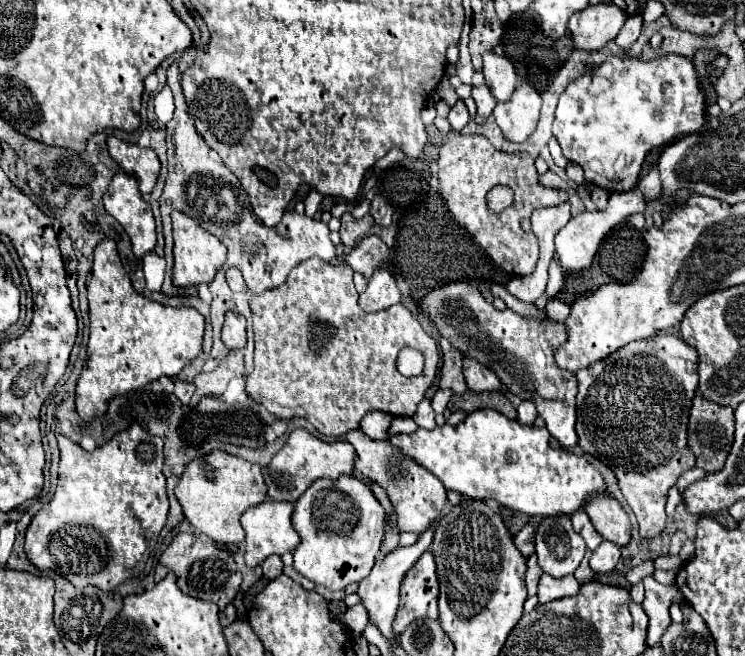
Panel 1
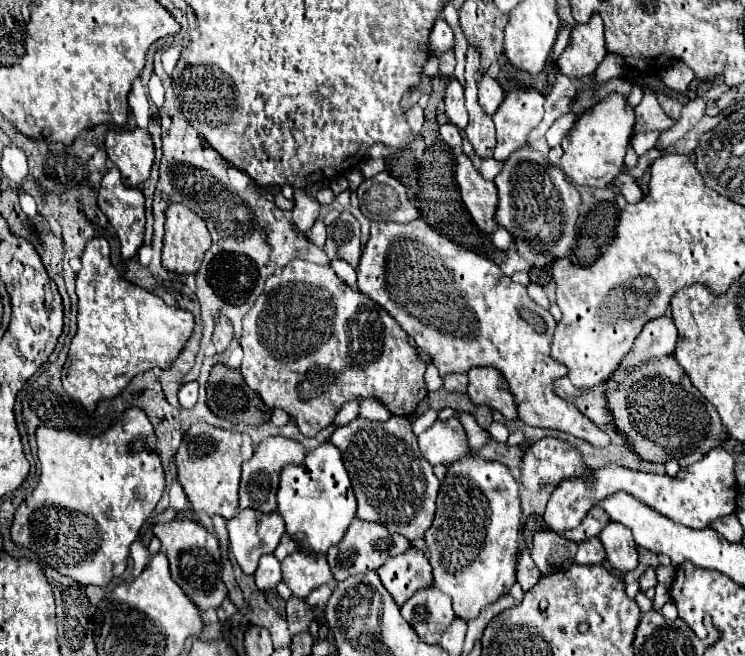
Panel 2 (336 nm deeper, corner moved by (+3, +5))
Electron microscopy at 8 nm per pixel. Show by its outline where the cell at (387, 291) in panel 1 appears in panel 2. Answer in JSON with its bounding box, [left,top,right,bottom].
[357,217,611,447]

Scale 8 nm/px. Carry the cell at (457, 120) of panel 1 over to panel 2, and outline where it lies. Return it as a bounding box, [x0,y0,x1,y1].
[439,123,461,147]

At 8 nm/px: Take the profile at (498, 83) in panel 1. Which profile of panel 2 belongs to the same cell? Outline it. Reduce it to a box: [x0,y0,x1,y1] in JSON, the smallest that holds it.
[479,75,503,115]

